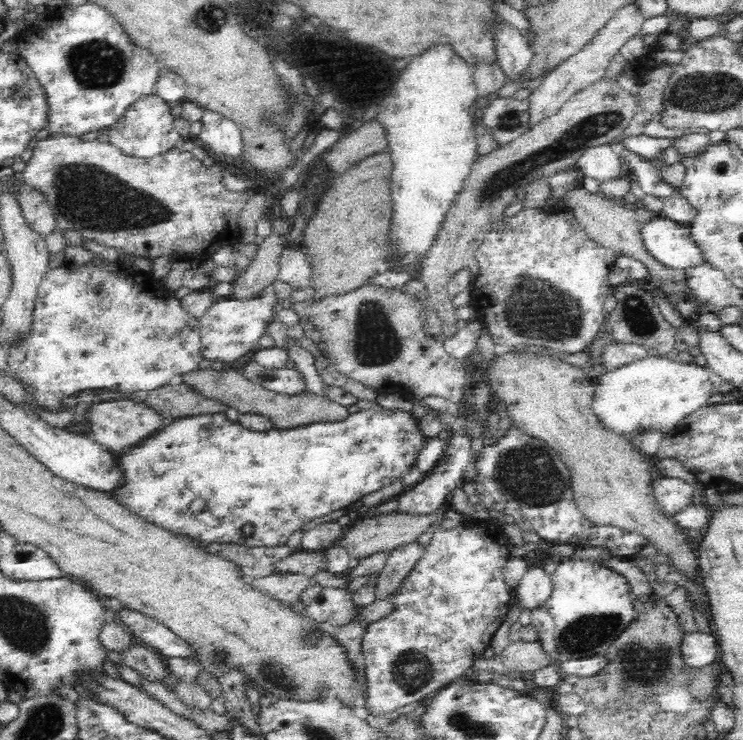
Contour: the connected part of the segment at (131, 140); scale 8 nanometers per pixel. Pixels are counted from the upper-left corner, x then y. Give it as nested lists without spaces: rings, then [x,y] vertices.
[[[148,92],[140,98],[136,98],[130,106],[126,106],[126,112],[122,114],[122,118],[118,118],[108,128],[110,144],[120,148],[124,154],[130,154],[130,156],[136,156],[136,158],[154,158],[154,156],[166,152],[166,150],[170,150],[172,146],[180,144],[182,136],[174,128],[176,120],[174,120],[172,108],[168,104],[170,102],[160,98],[156,92]]]

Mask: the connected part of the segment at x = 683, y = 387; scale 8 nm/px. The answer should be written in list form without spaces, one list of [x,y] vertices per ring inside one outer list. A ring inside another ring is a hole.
[[[648,352],[648,356],[600,376],[600,382],[596,384],[594,410],[608,426],[628,438],[634,432],[644,430],[666,434],[684,416],[708,406],[710,396],[720,390],[722,382],[724,380],[708,366],[672,360],[672,354],[660,356],[656,352]]]

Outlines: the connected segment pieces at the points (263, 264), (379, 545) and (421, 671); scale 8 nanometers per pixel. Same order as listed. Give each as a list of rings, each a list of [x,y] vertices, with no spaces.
[[[276,236],[268,238],[266,242],[258,242],[258,254],[254,260],[250,260],[248,268],[240,272],[238,280],[232,282],[232,300],[240,300],[240,302],[248,302],[248,300],[260,300],[266,292],[266,288],[270,288],[274,284],[274,280],[278,280],[280,276],[280,258],[282,258],[282,240],[278,240]]]
[[[398,512],[386,514],[386,516],[376,516],[376,518],[368,518],[368,520],[360,520],[356,522],[352,528],[346,530],[346,534],[336,542],[336,546],[342,546],[344,550],[348,550],[350,560],[358,558],[370,558],[376,552],[392,552],[400,546],[408,546],[412,542],[416,542],[424,532],[430,532],[436,520],[442,520],[444,514],[434,514],[434,516],[404,516]]]
[[[472,520],[450,530],[442,530],[442,526],[434,530],[430,544],[424,548],[424,556],[406,578],[398,596],[392,598],[398,604],[398,612],[374,622],[364,638],[364,654],[368,658],[368,682],[364,690],[368,716],[380,718],[412,702],[422,702],[450,682],[464,678],[468,668],[474,668],[474,662],[492,646],[494,632],[502,626],[506,614],[514,606],[510,600],[512,588],[506,584],[502,572],[506,562],[512,558],[510,548],[510,538],[504,534],[502,526],[492,520]]]

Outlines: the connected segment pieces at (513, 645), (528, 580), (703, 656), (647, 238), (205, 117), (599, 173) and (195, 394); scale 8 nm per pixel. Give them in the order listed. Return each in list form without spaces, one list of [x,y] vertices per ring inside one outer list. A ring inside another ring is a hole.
[[[514,640],[506,646],[502,652],[504,666],[510,672],[536,672],[546,666],[550,666],[550,660],[546,658],[542,644],[538,640],[534,642],[520,642]]]
[[[532,566],[526,570],[518,582],[518,598],[526,610],[542,608],[554,590],[552,576],[542,566]]]
[[[682,632],[680,638],[680,654],[686,666],[690,668],[702,668],[706,664],[712,664],[718,658],[718,642],[716,636],[704,634],[704,632]]]
[[[650,216],[640,224],[640,238],[648,256],[660,266],[672,270],[686,270],[700,264],[702,252],[690,238],[690,226],[662,216]]]
[[[204,110],[202,114],[202,132],[198,142],[204,144],[208,154],[222,154],[236,160],[242,160],[244,156],[244,136],[240,126],[212,110]]]
[[[608,144],[586,148],[580,154],[580,158],[574,162],[574,166],[580,170],[582,176],[596,178],[600,182],[608,182],[612,178],[620,178],[622,174],[626,174],[618,158],[616,146],[608,146]]]
[[[170,382],[158,390],[148,392],[144,406],[154,408],[166,420],[172,418],[192,418],[202,414],[224,414],[230,406],[208,396],[202,396],[200,390],[184,384],[184,382]]]

